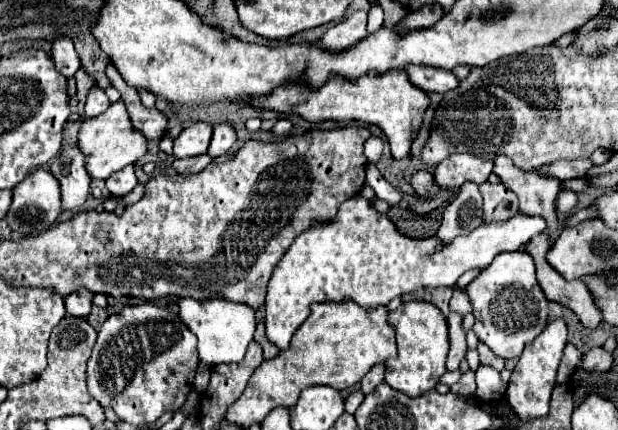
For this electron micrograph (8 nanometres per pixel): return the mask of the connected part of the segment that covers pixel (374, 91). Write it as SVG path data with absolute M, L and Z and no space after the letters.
M389 71L389 75L363 75L361 79L337 79L331 77L319 91L309 91L301 85L289 83L289 87L279 87L273 95L261 99L247 99L249 103L265 109L275 109L279 113L297 113L311 123L321 123L327 119L335 121L363 121L377 125L389 141L391 155L395 159L405 159L411 151L411 143L421 131L425 111L429 107L429 97L419 87L409 83L405 71Z

